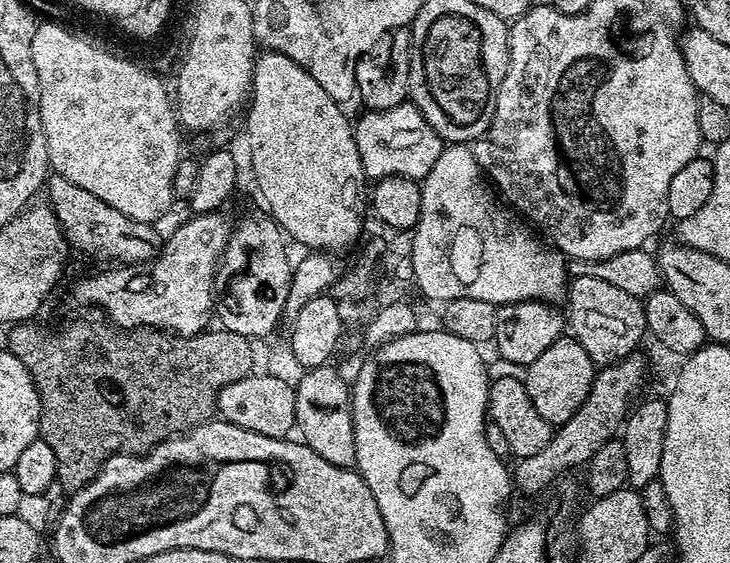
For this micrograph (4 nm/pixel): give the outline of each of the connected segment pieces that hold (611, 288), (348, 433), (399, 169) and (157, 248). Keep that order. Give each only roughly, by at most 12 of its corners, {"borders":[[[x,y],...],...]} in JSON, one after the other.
{"borders":[[[593,276],[566,293],[566,324],[597,366],[637,351],[641,300]],[[328,366],[295,385],[299,439],[352,468],[350,384]],[[405,102],[354,131],[365,177],[430,174],[446,144]],[[49,175],[46,203],[73,249],[135,266],[162,236],[102,198]]]}

